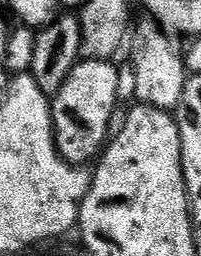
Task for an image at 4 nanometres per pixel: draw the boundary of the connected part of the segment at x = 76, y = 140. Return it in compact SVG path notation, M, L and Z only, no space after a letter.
M83 59L51 99L51 123L55 126L55 149L67 163L87 165L104 150L108 142L109 119L117 104L118 69L105 59Z

